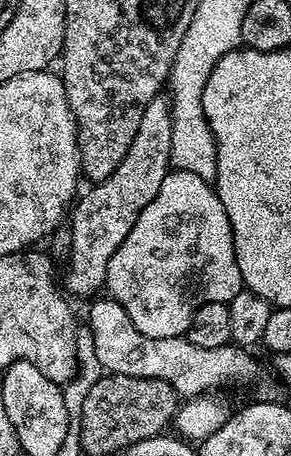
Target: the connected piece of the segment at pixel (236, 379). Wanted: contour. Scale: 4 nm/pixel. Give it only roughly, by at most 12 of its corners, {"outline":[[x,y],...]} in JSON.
{"outline":[[115,299],[87,311],[104,372],[169,381],[184,400],[251,383],[238,345],[145,337]]}

